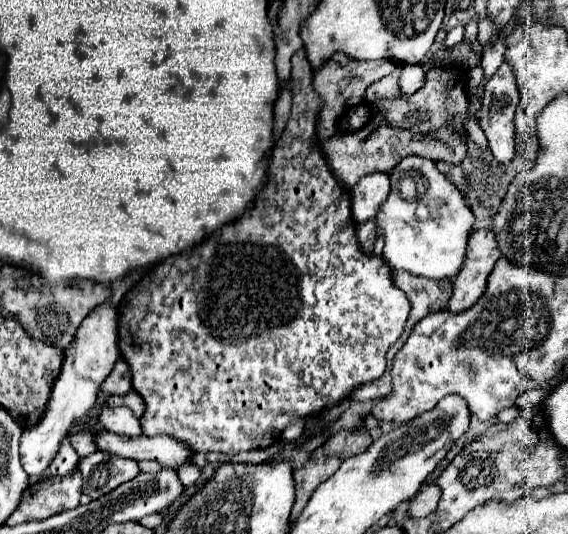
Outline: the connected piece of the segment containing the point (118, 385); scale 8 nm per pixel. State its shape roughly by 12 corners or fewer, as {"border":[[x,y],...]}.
{"border":[[123,359],[101,389],[109,395],[131,391],[131,371]]}

